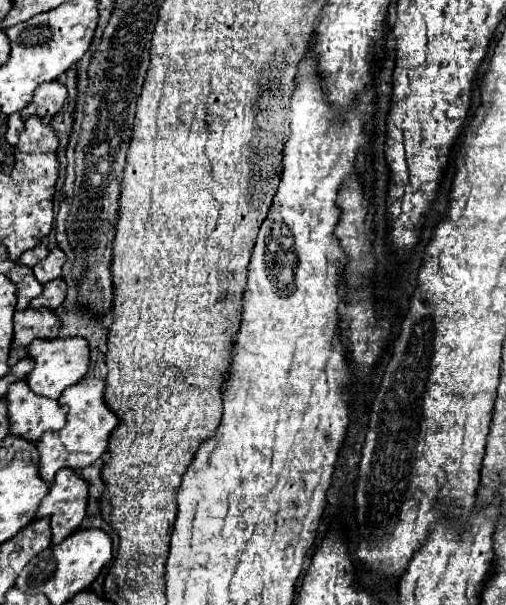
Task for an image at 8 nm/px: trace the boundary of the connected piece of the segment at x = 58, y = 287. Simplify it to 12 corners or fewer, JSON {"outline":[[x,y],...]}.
{"outline":[[63,279],[43,285],[33,309],[57,309],[67,293]]}

